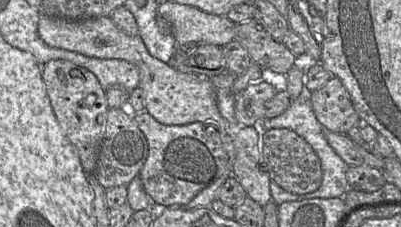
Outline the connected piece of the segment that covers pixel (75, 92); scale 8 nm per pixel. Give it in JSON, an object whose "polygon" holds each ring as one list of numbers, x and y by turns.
{"polygon":[[51,60,41,66,41,76,55,117,78,154,87,174,95,173,109,110,104,89,95,75,67,60]]}

